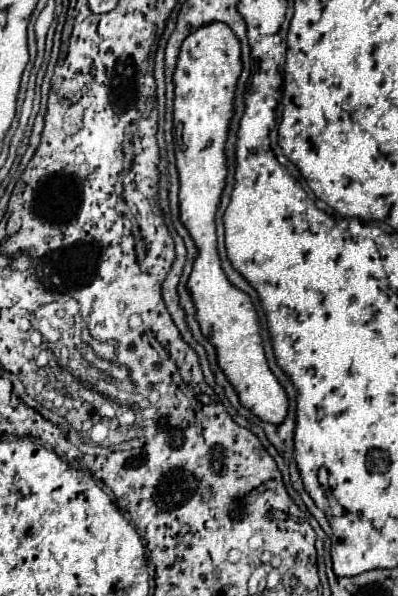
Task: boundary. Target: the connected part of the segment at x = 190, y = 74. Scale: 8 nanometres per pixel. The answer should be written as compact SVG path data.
M213 21L211 25L201 25L181 43L181 51L177 55L177 65L173 73L173 123L181 125L181 143L185 145L185 149L175 151L181 183L179 219L187 227L199 251L187 281L187 289L197 309L195 317L201 327L201 333L215 347L217 363L223 369L229 383L233 385L233 389L237 391L241 405L255 413L259 419L279 425L287 415L287 395L267 365L255 307L247 293L243 293L227 281L217 255L215 211L219 205L221 191L225 187L227 167L223 149L229 119L233 117L233 95L239 75L241 45L229 25L219 21Z

